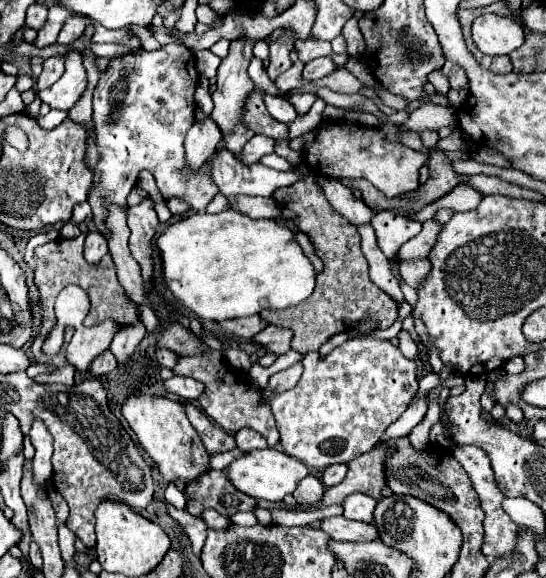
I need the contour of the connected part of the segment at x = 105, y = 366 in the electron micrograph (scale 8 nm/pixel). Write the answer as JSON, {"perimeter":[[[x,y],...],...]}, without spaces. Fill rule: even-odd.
{"perimeter":[[[108,349],[108,351],[104,351],[102,355],[98,355],[98,357],[92,361],[92,369],[90,369],[90,373],[100,377],[100,375],[110,373],[110,371],[116,369],[116,367],[118,367],[118,361],[116,361],[114,353]]]}

